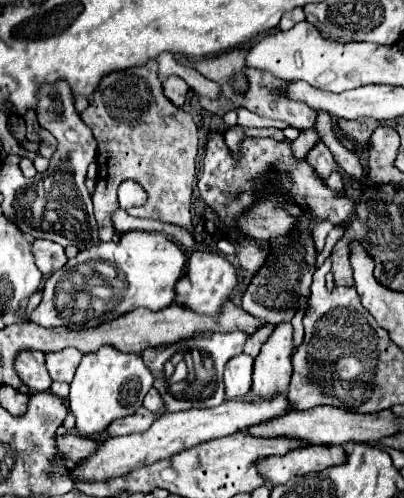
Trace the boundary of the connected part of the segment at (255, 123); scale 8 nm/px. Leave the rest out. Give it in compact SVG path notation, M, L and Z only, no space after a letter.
M238 109L238 125L240 127L278 127L278 129L286 129L288 127L288 125L284 125L284 121L254 115L248 109Z

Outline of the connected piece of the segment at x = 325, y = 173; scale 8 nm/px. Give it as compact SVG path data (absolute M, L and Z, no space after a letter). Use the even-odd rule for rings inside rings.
M318 143L314 149L310 149L310 153L306 155L306 161L312 165L312 169L316 169L316 173L320 173L320 179L326 183L330 173L338 169L334 155L328 151L328 147L324 143Z

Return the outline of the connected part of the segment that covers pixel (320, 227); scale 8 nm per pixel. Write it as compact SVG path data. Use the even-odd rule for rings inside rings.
M329 221L314 222L312 227L312 235L314 239L314 245L318 253L322 251L325 245L326 237L333 227L333 224Z

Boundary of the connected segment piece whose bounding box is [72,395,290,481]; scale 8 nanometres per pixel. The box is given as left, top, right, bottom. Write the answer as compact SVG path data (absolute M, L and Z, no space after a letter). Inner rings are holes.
M280 395L280 397L272 397L272 399L262 399L262 401L224 399L218 407L212 407L212 409L188 409L188 411L180 411L180 413L164 413L162 417L158 417L152 423L150 429L146 429L142 433L106 439L90 459L86 459L76 469L72 469L72 477L84 479L84 481L106 481L112 477L120 477L120 475L126 475L144 465L156 463L158 459L172 457L178 451L194 447L198 443L204 443L204 441L210 441L216 437L224 437L224 435L232 435L232 433L250 429L252 425L268 423L268 421L284 415L284 411L290 411L290 405L288 405L288 399L284 395Z

